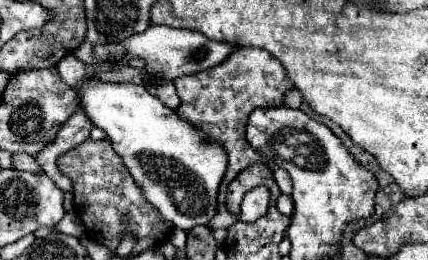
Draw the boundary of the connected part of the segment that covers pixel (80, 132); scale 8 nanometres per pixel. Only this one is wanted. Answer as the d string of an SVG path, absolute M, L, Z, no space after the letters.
M76 111L76 113L60 127L58 135L54 137L54 141L50 141L50 143L36 155L38 165L40 165L58 185L62 185L62 191L66 193L66 197L64 197L64 209L66 209L66 211L70 211L72 205L74 205L74 201L72 201L72 183L70 183L68 177L64 177L64 175L58 171L56 159L58 159L60 155L64 155L66 151L70 151L70 149L78 147L80 143L84 143L84 141L88 139L88 135L90 135L90 129L92 129L92 125L90 125L88 117L86 117L82 111Z

